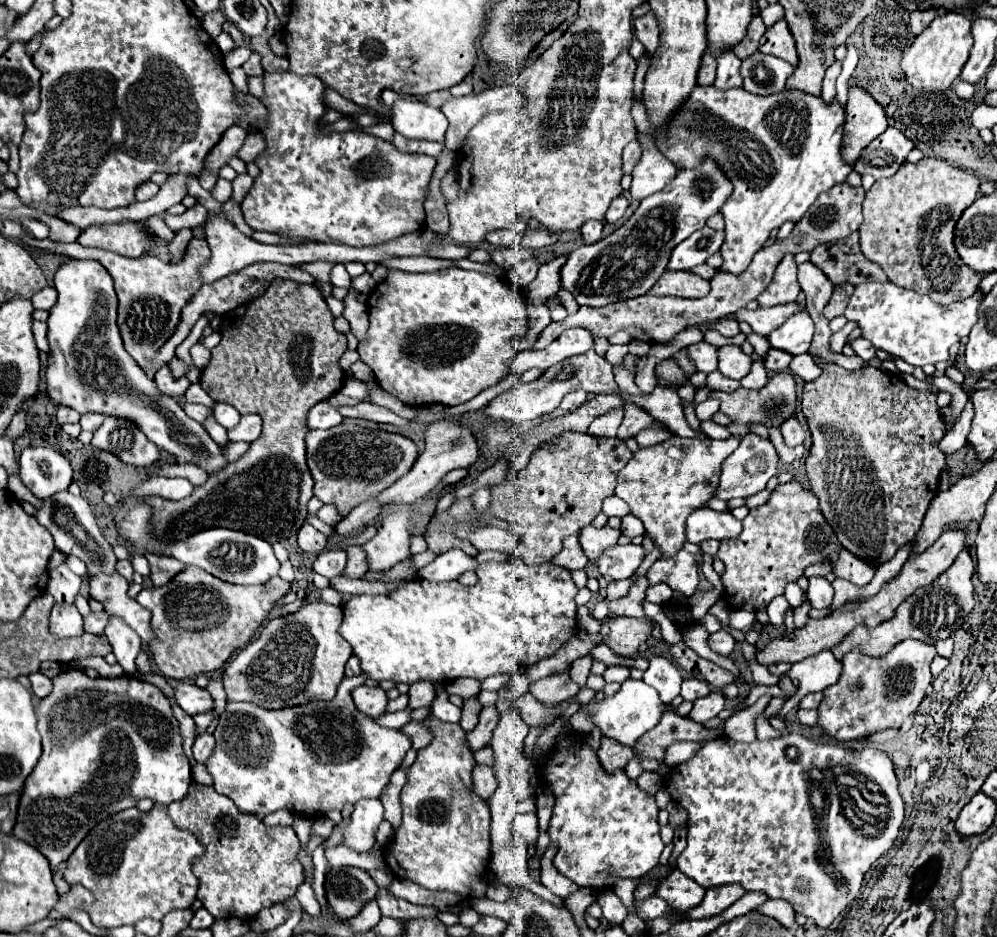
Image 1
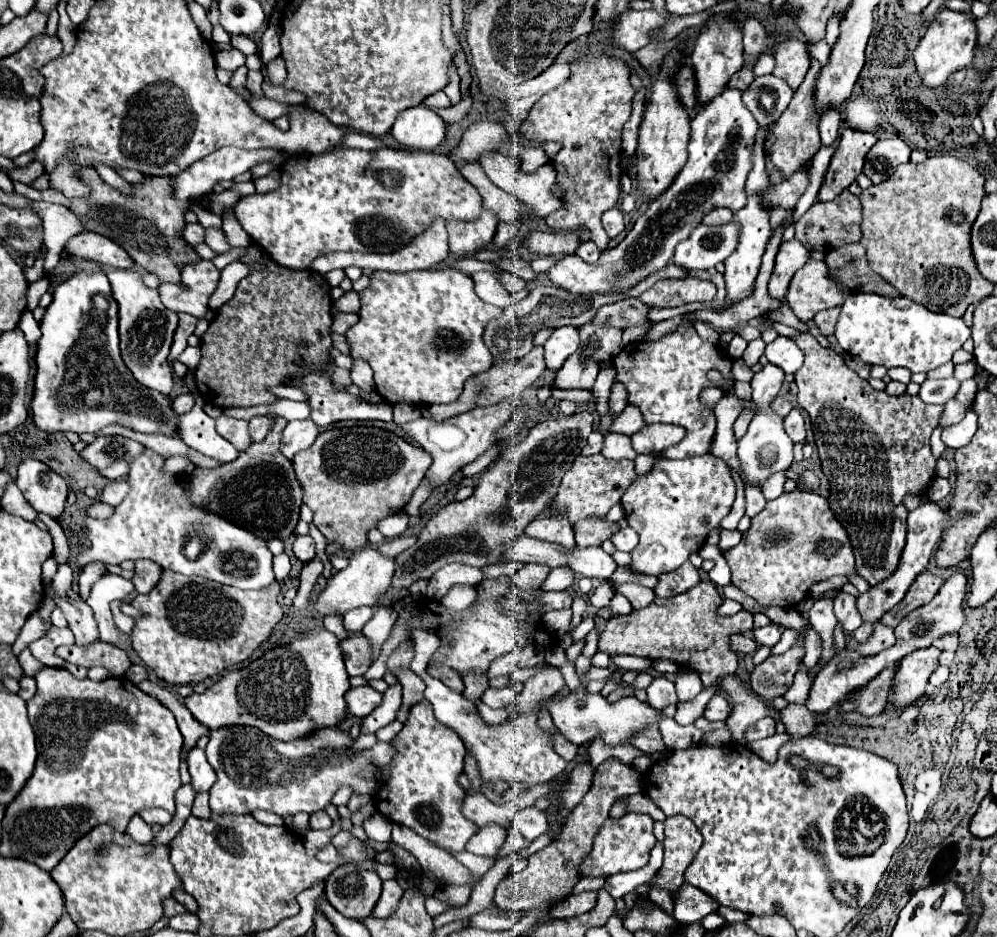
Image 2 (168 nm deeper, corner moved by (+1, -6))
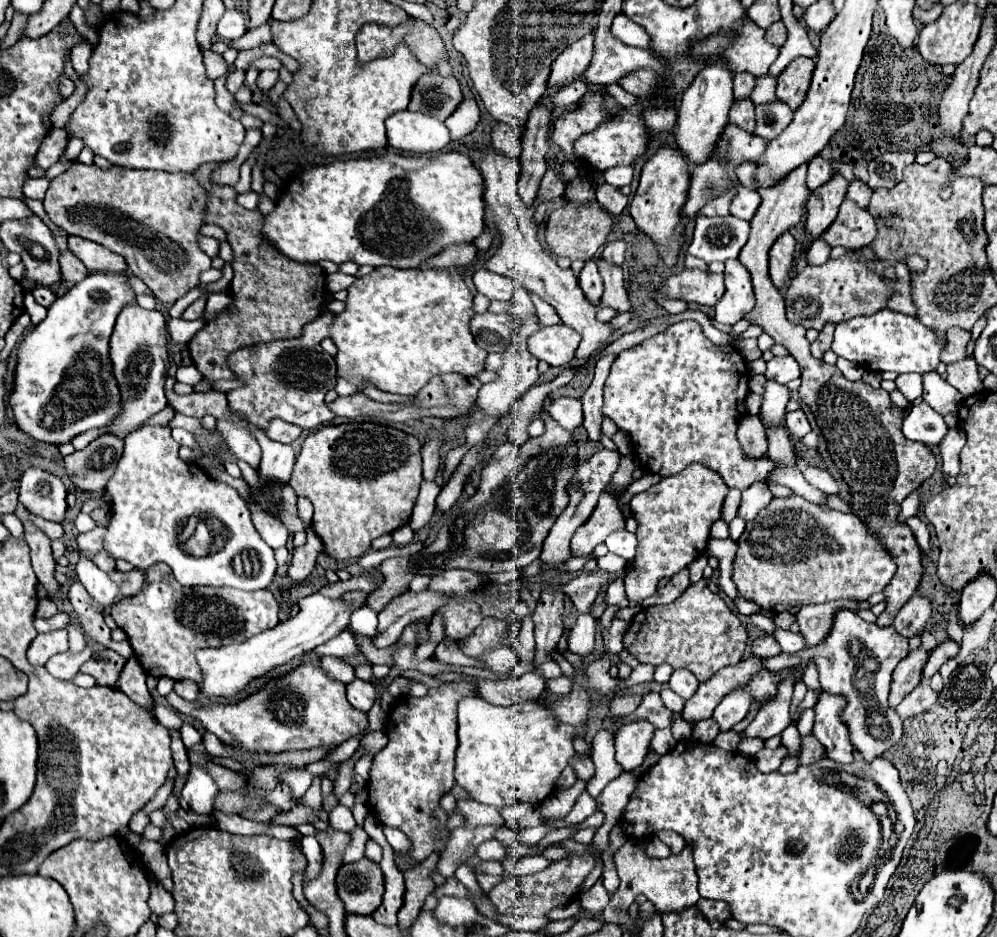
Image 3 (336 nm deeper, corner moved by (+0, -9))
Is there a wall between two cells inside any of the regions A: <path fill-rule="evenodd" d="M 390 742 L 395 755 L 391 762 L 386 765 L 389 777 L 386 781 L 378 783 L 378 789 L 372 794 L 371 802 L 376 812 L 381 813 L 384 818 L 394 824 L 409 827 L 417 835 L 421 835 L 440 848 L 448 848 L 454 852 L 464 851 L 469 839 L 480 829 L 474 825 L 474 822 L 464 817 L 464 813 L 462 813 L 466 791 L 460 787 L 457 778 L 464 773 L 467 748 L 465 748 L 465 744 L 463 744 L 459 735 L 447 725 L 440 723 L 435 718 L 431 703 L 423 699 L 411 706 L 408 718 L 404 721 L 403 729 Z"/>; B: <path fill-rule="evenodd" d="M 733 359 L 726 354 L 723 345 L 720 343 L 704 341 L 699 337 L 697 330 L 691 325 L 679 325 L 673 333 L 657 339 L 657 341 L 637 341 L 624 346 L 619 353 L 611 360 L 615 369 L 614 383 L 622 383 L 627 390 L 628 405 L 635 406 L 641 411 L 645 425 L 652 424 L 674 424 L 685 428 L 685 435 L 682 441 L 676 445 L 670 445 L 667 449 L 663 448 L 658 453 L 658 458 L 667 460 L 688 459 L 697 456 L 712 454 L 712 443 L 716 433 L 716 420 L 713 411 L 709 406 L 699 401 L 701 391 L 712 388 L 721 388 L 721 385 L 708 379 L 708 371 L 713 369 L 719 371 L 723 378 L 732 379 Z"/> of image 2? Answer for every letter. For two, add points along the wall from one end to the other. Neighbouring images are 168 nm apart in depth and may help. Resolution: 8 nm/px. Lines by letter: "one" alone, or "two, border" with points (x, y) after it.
A: one
B: one

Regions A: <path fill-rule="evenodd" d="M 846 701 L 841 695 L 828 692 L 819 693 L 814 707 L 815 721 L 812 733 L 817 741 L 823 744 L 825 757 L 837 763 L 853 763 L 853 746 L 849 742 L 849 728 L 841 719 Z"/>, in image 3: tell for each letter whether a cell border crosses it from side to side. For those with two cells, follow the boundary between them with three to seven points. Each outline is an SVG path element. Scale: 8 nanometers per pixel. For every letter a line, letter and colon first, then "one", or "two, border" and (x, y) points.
A: one

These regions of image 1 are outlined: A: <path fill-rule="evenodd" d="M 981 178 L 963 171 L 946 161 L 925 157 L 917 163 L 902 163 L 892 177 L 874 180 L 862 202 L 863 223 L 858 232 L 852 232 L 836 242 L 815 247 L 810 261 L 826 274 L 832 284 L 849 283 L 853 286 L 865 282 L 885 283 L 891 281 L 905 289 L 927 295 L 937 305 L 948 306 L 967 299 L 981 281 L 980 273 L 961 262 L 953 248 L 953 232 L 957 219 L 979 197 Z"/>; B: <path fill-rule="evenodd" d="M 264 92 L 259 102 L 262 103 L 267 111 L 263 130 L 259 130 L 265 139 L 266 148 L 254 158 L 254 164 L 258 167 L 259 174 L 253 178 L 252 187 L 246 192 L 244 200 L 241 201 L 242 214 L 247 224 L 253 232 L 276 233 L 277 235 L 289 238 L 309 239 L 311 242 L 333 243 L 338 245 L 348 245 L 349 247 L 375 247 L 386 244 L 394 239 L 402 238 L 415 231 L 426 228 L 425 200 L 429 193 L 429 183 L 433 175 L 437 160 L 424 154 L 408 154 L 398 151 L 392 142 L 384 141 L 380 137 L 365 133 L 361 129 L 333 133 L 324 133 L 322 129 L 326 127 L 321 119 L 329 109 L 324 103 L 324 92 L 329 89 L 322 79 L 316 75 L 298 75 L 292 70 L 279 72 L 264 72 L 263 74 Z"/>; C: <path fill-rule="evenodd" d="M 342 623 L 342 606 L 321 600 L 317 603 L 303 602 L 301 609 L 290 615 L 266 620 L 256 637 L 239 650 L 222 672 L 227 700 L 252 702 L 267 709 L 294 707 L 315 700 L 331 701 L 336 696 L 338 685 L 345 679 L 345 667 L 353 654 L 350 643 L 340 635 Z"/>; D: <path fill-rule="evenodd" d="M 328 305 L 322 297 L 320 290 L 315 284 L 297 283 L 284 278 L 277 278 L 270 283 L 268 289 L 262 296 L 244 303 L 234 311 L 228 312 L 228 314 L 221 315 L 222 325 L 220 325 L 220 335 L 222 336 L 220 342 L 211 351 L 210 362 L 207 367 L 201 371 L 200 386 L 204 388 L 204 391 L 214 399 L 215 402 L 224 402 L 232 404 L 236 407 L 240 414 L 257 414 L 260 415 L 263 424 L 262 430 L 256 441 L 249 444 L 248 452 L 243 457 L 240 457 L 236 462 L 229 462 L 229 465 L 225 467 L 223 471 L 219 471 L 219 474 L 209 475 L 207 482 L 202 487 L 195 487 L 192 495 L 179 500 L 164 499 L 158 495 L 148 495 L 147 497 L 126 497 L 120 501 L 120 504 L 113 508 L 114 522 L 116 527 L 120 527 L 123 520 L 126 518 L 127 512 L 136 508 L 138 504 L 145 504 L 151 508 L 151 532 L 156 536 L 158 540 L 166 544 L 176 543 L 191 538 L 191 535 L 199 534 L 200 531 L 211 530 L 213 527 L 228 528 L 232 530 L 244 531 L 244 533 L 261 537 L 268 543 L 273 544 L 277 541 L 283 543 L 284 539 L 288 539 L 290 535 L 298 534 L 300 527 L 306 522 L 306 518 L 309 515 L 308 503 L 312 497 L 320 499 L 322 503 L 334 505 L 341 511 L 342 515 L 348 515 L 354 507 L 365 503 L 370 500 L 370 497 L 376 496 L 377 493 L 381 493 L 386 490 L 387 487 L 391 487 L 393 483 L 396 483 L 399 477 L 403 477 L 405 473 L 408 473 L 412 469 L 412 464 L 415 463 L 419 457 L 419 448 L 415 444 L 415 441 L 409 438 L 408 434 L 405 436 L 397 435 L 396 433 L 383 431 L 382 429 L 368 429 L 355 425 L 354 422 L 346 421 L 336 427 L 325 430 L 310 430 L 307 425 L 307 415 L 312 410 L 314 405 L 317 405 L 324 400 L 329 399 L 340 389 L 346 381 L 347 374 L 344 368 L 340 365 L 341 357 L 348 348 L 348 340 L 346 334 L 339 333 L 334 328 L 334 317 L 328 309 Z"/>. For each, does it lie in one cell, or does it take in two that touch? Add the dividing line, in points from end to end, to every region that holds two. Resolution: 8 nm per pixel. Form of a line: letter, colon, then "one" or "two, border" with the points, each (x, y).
A: two, border (858, 231), (861, 251), (882, 269), (888, 280)
B: one
C: one
D: two, border (311, 430), (305, 435), (305, 455), (309, 473), (313, 479), (314, 495)

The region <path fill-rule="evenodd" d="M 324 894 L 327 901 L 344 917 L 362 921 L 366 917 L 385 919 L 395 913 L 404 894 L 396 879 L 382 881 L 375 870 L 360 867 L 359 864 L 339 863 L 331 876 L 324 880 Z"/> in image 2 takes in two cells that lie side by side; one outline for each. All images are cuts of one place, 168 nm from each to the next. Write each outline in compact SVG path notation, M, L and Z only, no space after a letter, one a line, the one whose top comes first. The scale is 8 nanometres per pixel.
M339 863L324 884L323 897L341 915L357 921L372 916L382 893L382 880L376 871L359 864Z
M396 879L382 881L382 893L373 909L372 916L379 919L390 917L397 910L403 894L404 889L400 887Z

